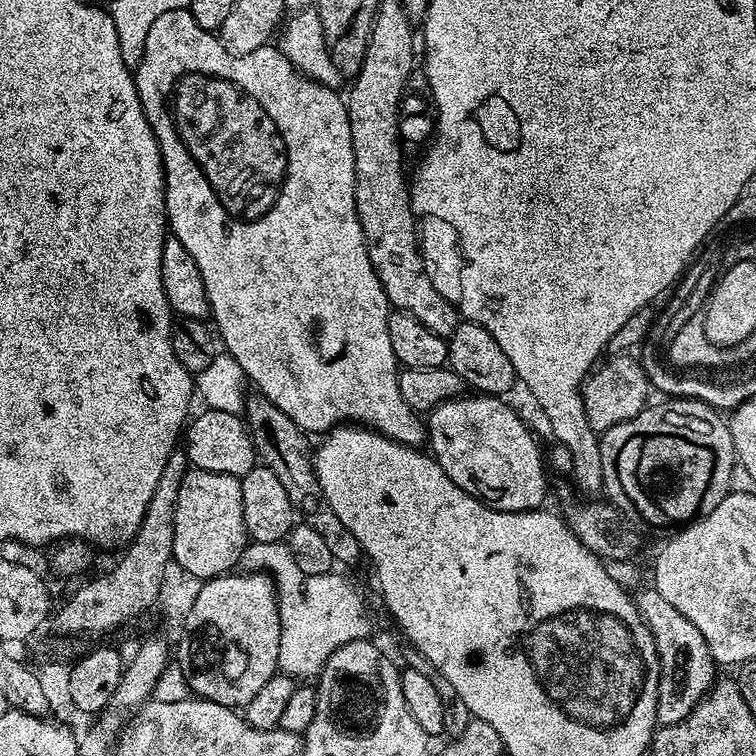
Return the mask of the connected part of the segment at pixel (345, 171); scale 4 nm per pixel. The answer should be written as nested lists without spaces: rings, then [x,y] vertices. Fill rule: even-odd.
[[[187,8],[169,10],[166,14],[159,15],[155,19],[151,25],[150,34],[146,37],[145,54],[142,55],[140,65],[134,69],[134,75],[136,77],[138,98],[142,102],[142,110],[146,114],[146,122],[150,122],[154,134],[158,138],[158,146],[162,154],[162,162],[164,163],[164,205],[166,206],[166,216],[168,217],[168,228],[174,239],[182,242],[182,246],[186,246],[186,251],[194,257],[194,262],[202,273],[202,282],[206,282],[206,298],[210,302],[210,320],[218,333],[219,343],[222,345],[223,351],[227,355],[232,356],[234,362],[238,362],[238,366],[242,366],[242,370],[245,377],[250,381],[251,387],[253,384],[256,387],[253,389],[259,395],[270,398],[270,402],[274,402],[274,406],[278,406],[278,410],[282,410],[282,414],[286,414],[286,418],[293,420],[306,433],[315,434],[315,432],[320,432],[319,434],[327,434],[332,429],[341,426],[359,426],[371,428],[373,432],[381,432],[383,436],[388,436],[399,444],[409,446],[423,445],[426,440],[426,424],[413,408],[406,406],[406,398],[402,398],[402,392],[398,390],[400,373],[394,358],[394,350],[390,346],[390,330],[386,330],[384,325],[384,321],[388,318],[390,305],[386,294],[382,290],[382,282],[378,282],[378,274],[374,274],[374,266],[370,262],[370,254],[364,241],[362,226],[358,222],[356,203],[354,202],[354,186],[356,185],[354,150],[352,149],[352,139],[350,138],[350,118],[348,117],[348,105],[345,97],[341,93],[339,96],[335,92],[337,90],[335,87],[320,84],[317,80],[311,80],[309,76],[305,76],[304,73],[293,66],[290,58],[286,58],[286,54],[281,52],[279,47],[273,46],[271,43],[262,45],[261,48],[252,51],[250,54],[242,54],[241,56],[230,54],[222,46],[219,35],[202,30],[198,26],[198,22],[194,22],[194,18],[189,14]]]

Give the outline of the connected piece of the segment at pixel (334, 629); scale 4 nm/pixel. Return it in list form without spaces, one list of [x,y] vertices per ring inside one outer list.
[[[298,564],[277,574],[284,578],[284,584],[276,586],[276,596],[282,596],[282,602],[276,602],[282,625],[276,667],[285,676],[319,677],[330,654],[334,654],[338,646],[346,646],[346,642],[355,640],[367,640],[373,635],[368,608],[356,593],[355,586],[347,584],[340,576],[331,575],[311,576],[302,571]]]

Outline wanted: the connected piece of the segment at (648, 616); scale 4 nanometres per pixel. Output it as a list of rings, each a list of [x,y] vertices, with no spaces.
[[[654,586],[641,587],[634,596],[636,609],[652,632],[652,637],[660,659],[660,681],[658,682],[658,702],[656,703],[656,723],[677,724],[687,718],[698,706],[703,696],[708,695],[718,679],[718,665],[710,654],[710,646],[706,638],[702,638],[702,630],[686,618],[686,614],[678,614],[662,594]]]

